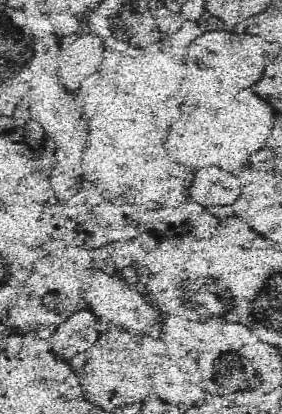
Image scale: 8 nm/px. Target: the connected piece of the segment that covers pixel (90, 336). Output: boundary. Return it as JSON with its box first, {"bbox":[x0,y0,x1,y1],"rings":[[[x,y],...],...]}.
{"bbox":[52,310,98,358],"rings":[[[90,310],[76,312],[72,318],[64,320],[52,336],[52,350],[62,358],[72,358],[76,354],[86,354],[98,336],[96,316]]]}

